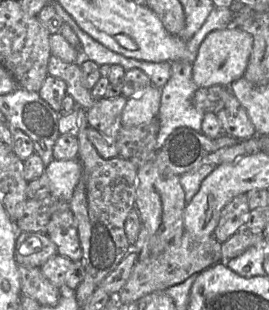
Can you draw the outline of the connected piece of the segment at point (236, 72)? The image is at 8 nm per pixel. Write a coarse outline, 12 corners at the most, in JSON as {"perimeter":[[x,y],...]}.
{"perimeter":[[215,30],[192,62],[198,88],[244,76],[253,37]]}

